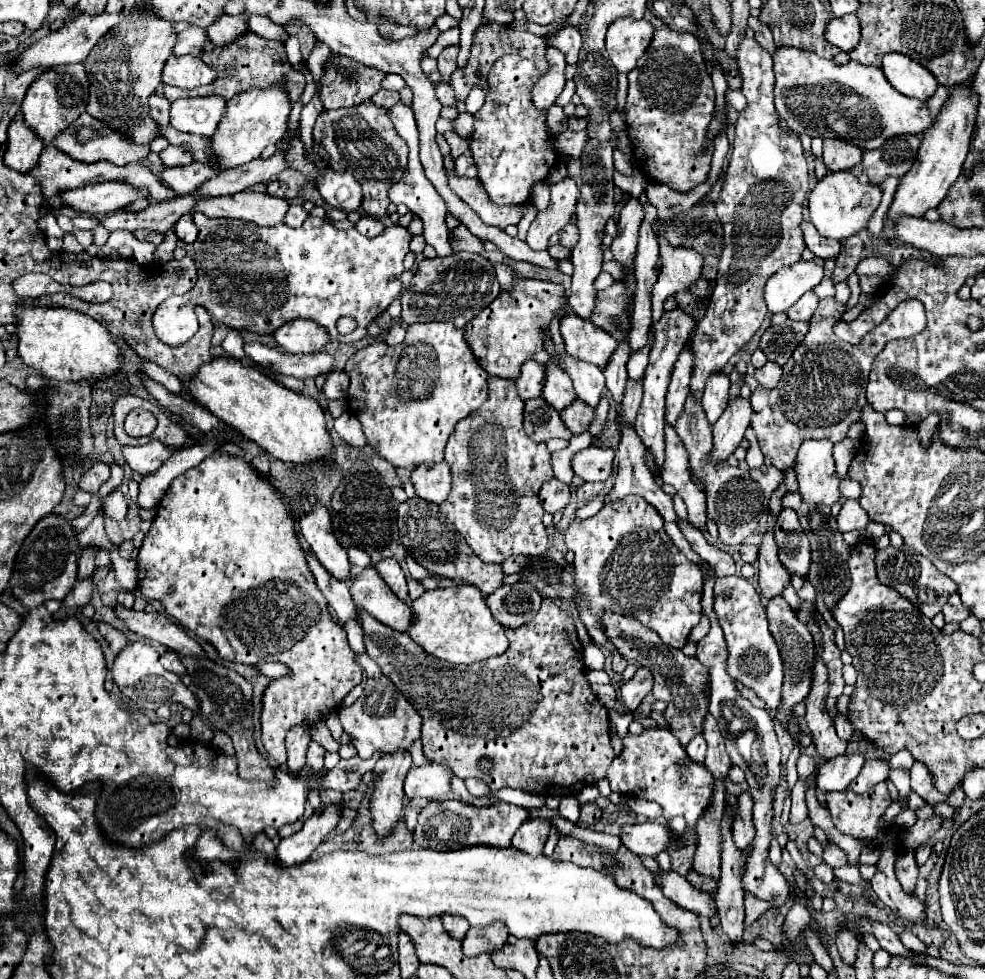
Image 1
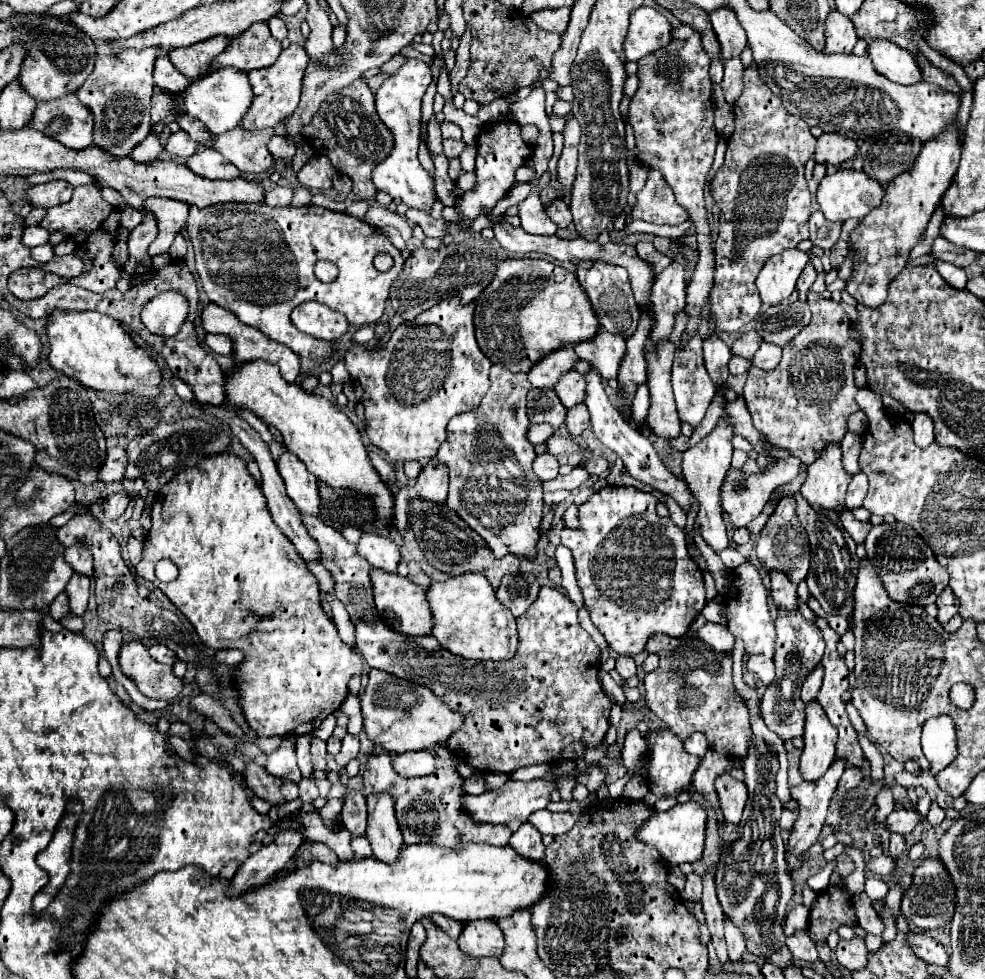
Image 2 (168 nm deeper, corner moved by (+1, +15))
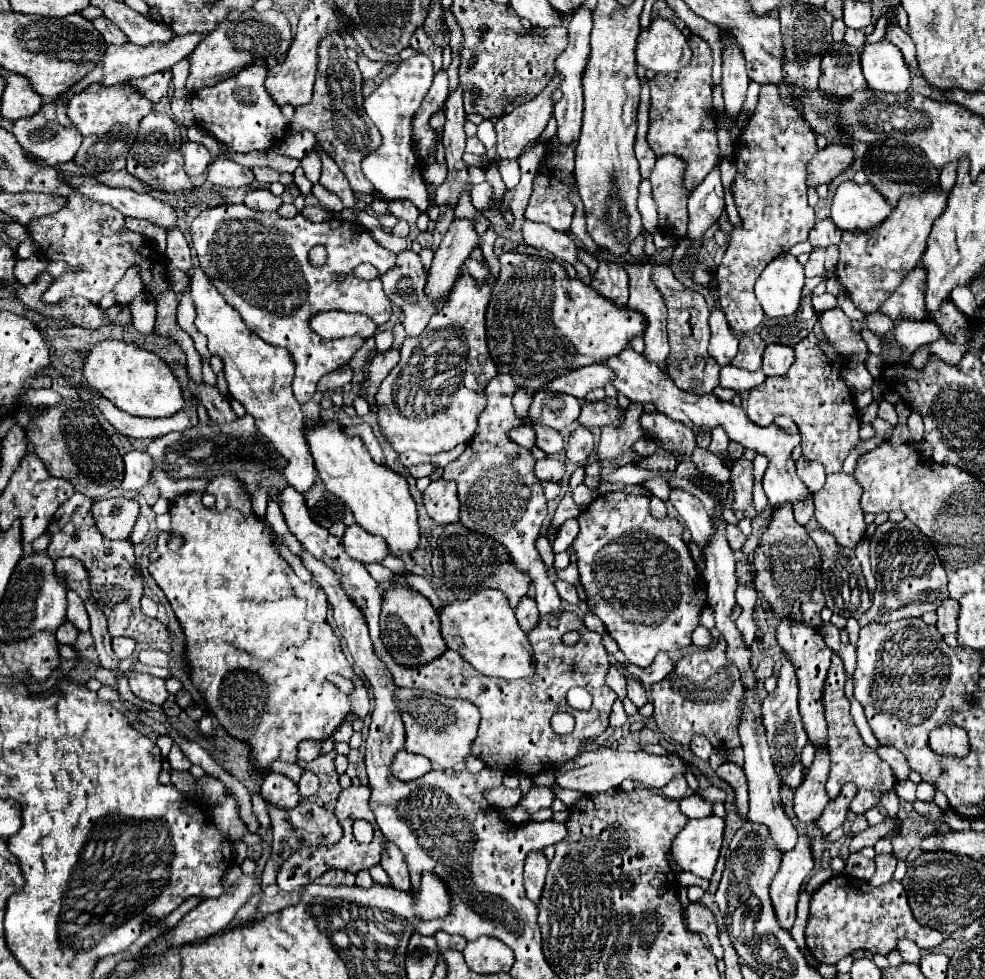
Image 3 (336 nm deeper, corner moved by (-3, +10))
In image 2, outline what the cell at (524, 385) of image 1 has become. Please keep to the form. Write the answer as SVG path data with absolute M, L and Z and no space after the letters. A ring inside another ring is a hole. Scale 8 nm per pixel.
M562 348L558 352L548 354L544 360L532 366L532 372L528 372L528 380L534 388L552 388L564 372L574 370L574 364L580 358L576 356L574 348Z

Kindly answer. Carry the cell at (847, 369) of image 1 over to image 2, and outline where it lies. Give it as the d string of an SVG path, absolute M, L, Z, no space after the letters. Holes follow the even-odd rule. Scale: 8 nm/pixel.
M816 292L808 294L808 306L812 312L810 324L790 344L784 346L784 356L774 370L764 372L756 366L748 370L748 380L742 394L752 414L754 426L764 436L768 436L774 446L790 450L790 454L800 458L806 466L812 464L828 444L842 442L844 434L848 432L848 418L860 410L854 400L858 392L854 384L854 368L860 360L860 344L848 336L848 314L834 300L826 300Z

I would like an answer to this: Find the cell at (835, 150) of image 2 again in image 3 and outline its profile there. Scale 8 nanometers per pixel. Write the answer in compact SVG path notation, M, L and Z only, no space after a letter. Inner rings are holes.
M830 143L824 149L818 149L808 165L808 185L830 183L840 173L844 173L854 163L854 151L844 143Z

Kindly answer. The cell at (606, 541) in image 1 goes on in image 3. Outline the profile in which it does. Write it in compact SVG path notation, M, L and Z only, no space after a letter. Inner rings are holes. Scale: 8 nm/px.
M606 493L606 495L600 495L598 499L594 499L586 511L580 513L578 517L580 521L580 535L576 537L576 541L572 543L572 549L576 553L576 559L578 559L578 571L580 571L580 583L586 591L586 603L588 603L588 609L600 617L600 621L604 623L606 631L610 633L610 637L618 643L620 651L626 655L626 659L636 665L636 667L648 667L652 663L652 659L656 657L658 651L676 651L676 649L682 649L682 647L688 647L692 645L692 631L698 627L700 623L700 613L704 609L704 603L706 603L706 593L704 593L704 579L702 579L702 573L698 571L694 559L690 557L690 551L682 539L682 533L684 533L684 527L680 525L678 519L672 519L672 517L666 517L666 519L654 519L650 515L650 499L648 497L642 497L642 495L626 495L626 493Z

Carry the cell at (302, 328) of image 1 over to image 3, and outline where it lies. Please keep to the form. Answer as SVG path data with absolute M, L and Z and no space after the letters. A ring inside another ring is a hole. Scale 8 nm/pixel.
M324 311L310 319L310 329L324 339L362 337L368 339L376 333L376 323L368 315L356 315L346 311Z

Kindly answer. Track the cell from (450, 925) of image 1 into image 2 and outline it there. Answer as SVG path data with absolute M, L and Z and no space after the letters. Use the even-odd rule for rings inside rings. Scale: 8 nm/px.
M434 914L432 920L434 920L434 924L436 924L440 930L444 930L444 932L446 932L448 936L452 936L454 940L458 940L458 936L460 936L460 932L462 932L462 924L460 924L460 922L456 922L456 920L448 918L448 916L442 916L442 914Z

